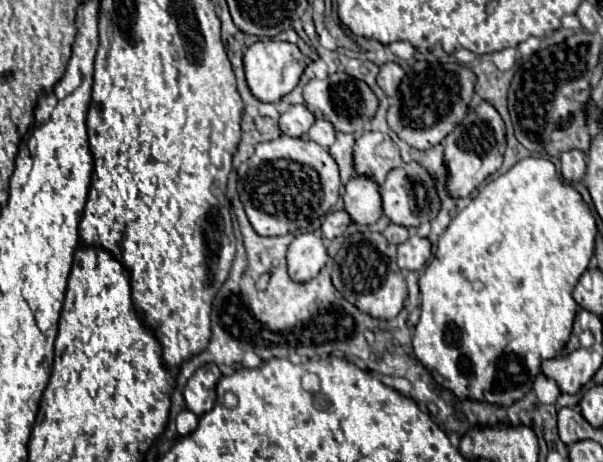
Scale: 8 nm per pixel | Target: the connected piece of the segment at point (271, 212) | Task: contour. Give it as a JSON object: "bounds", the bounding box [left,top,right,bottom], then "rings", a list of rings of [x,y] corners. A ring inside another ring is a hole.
{"bounds":[237,135,341,237],"rings":[[[281,135],[279,139],[259,143],[255,147],[255,153],[245,163],[241,163],[237,173],[239,173],[237,191],[245,205],[245,213],[251,221],[253,229],[259,235],[267,235],[267,237],[285,235],[289,231],[307,229],[307,227],[315,225],[319,221],[319,217],[325,215],[335,205],[335,201],[339,197],[339,185],[341,185],[339,169],[337,169],[337,163],[333,161],[333,157],[329,155],[329,151],[313,141],[303,141],[303,139],[289,137],[289,135]]]}

